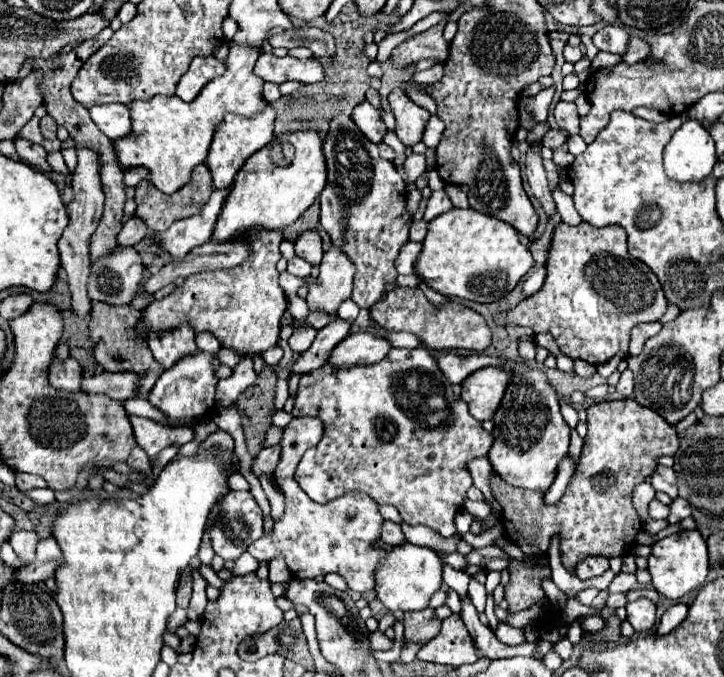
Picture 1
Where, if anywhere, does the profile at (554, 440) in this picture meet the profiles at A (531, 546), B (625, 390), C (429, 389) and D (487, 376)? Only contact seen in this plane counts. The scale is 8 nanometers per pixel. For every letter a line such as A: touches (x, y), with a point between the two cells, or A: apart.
A: touches (516, 486)
B: apart
C: touches (491, 443)
D: touches (502, 396)

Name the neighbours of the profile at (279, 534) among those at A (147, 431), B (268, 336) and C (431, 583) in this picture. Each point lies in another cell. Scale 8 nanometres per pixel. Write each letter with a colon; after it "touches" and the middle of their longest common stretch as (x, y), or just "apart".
A: apart
B: apart
C: touches (376, 568)

